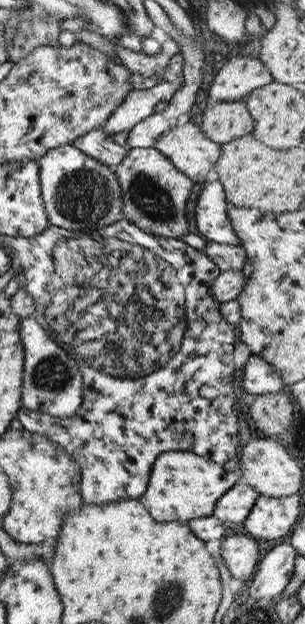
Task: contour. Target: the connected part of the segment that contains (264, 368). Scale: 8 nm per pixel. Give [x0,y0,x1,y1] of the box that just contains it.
[242,355,283,395]

